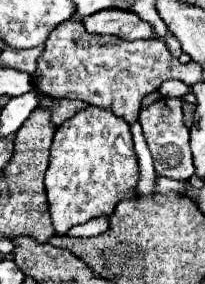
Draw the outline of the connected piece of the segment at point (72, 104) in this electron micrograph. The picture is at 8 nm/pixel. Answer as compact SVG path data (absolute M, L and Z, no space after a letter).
M36 87L34 95L38 97L38 107L48 107L48 111L52 111L52 125L56 127L60 127L66 119L70 119L72 115L76 115L80 109L86 107L86 103L78 99L48 99L48 95L40 95Z

